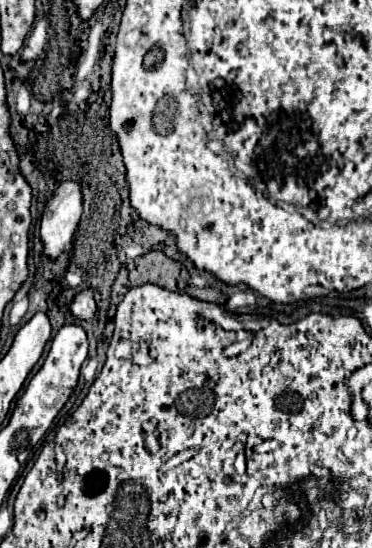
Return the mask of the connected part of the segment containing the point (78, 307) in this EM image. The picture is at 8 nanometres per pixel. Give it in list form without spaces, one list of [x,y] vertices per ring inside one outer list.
[[[90,287],[80,289],[70,303],[72,317],[82,319],[82,321],[90,321],[96,315],[96,311],[98,311],[98,307],[96,307],[96,299],[94,299],[94,289],[90,289]]]

